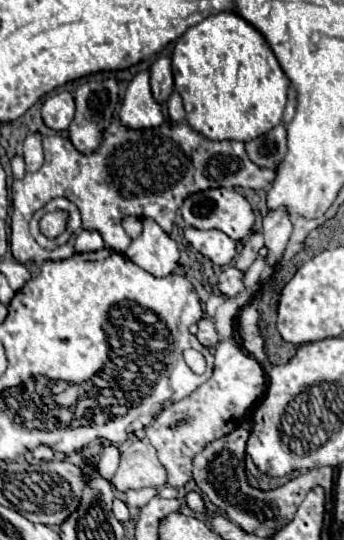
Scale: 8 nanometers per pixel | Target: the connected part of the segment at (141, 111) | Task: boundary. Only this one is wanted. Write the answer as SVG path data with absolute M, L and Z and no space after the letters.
M141 70L133 76L133 80L127 86L125 100L119 112L119 118L125 126L133 128L153 128L163 124L163 114L159 102L153 98L151 92L151 74L149 70Z

